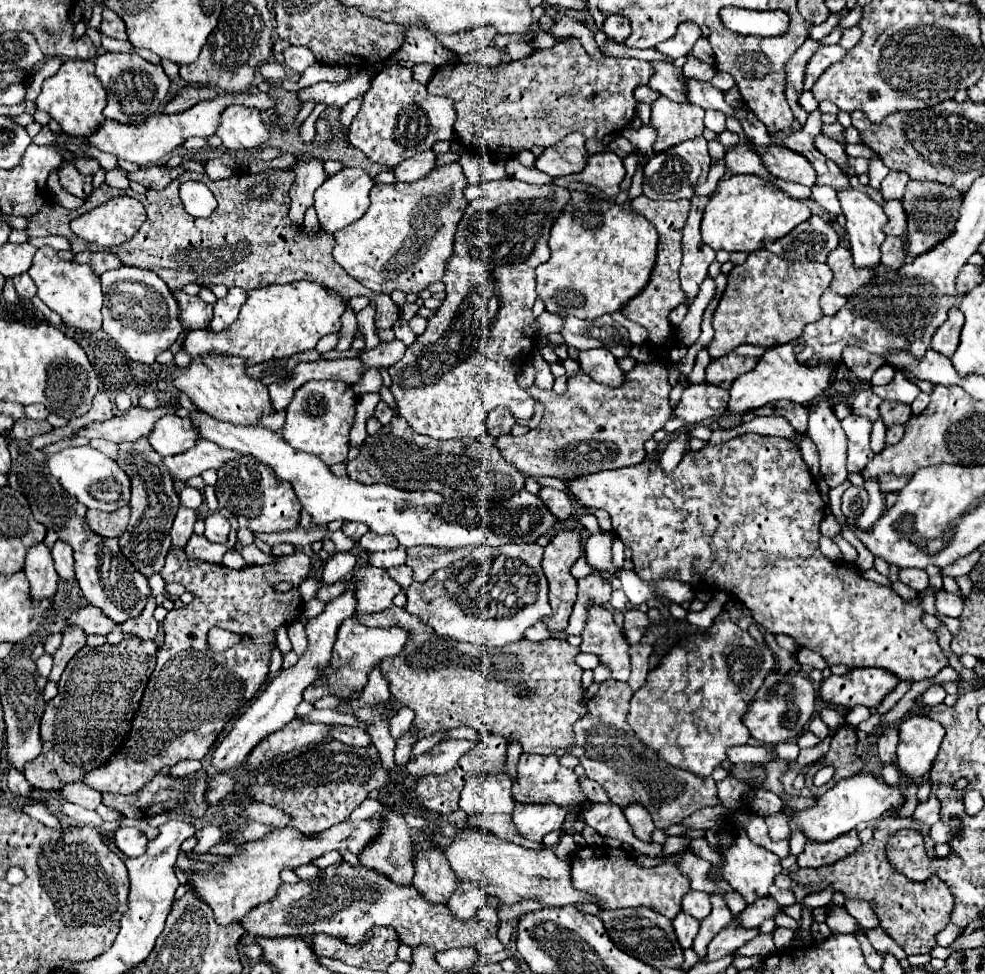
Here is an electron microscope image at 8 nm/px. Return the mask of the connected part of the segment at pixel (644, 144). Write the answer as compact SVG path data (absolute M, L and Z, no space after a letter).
M650 123L648 125L642 125L638 131L632 131L632 129L624 129L622 133L634 147L640 149L640 153L644 155L644 161L642 161L642 167L648 163L648 157L654 155L654 149L652 149L652 143L656 141L656 127L652 127Z

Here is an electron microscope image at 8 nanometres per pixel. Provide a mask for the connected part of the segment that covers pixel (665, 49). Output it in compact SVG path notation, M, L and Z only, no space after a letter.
M682 23L682 25L678 25L678 31L670 39L656 45L656 49L670 59L678 59L692 51L692 47L700 39L700 35L702 33L696 23Z

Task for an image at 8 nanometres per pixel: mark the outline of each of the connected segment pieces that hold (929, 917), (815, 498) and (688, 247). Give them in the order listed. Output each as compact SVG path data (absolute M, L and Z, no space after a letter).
M888 817L876 823L872 841L868 841L866 845L860 845L856 853L826 867L792 871L790 877L798 883L810 885L814 891L822 891L826 885L832 883L836 891L846 893L848 899L874 901L876 903L874 913L878 915L880 925L908 955L930 953L930 949L936 945L936 933L940 933L950 923L954 897L948 886L938 877L932 877L925 882L913 882L890 865L890 861L886 859L886 845L888 845L888 839L900 829L920 831L924 835L926 851L930 853L930 857L934 857L934 841L928 837L928 825L912 821L910 817L908 819Z
M744 433L740 437L734 437L726 443L720 445L704 445L704 449L700 451L688 451L682 461L678 463L678 467L674 471L664 471L660 467L654 467L652 459L642 461L636 467L624 467L624 469L616 469L616 471L604 471L604 473L592 473L590 477L580 477L574 481L568 481L570 491L574 493L576 501L582 507L588 509L604 509L610 513L612 517L612 533L632 551L632 563L634 563L634 571L640 579L650 581L650 583L658 583L662 579L676 579L682 581L686 585L690 585L692 591L726 591L728 595L732 595L734 601L746 605L750 609L750 615L756 623L760 623L762 627L766 627L772 635L776 633L784 633L794 637L794 641L800 647L812 649L816 653L820 653L824 657L824 661L828 665L848 665L848 667L882 667L892 671L898 679L906 681L906 679L928 679L934 677L942 667L948 665L946 655L942 653L942 649L936 643L936 635L924 627L924 623L920 621L922 617L922 609L918 605L918 599L912 599L910 603L906 603L896 591L892 591L892 587L884 587L880 583L874 581L866 581L862 579L862 575L848 567L848 565L840 565L840 563L832 563L828 561L820 549L818 549L818 539L820 539L820 521L824 519L824 501L820 497L820 491L816 487L816 481L808 469L808 465L804 463L800 449L794 441L790 439L782 439L782 437L764 437L764 435L756 435L756 433Z
M694 195L690 201L692 201L690 215L688 215L686 227L682 229L684 257L682 257L682 267L680 267L680 281L682 281L682 289L686 291L688 305L694 301L702 281L708 277L708 267L716 255L712 251L712 247L704 245L704 241L700 237L702 213L704 213L704 207L708 205L710 197L708 195Z

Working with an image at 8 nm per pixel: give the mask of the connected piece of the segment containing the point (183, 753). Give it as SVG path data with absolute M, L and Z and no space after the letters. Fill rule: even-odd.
M170 551L166 557L166 565L160 571L164 579L178 579L196 599L180 611L170 611L164 619L164 645L158 651L158 663L152 671L152 677L144 689L144 697L140 699L138 711L130 723L130 731L116 755L112 755L104 765L88 771L80 777L80 783L100 791L100 793L136 793L142 789L154 775L160 773L162 767L176 765L182 759L202 759L210 753L218 733L224 725L242 713L242 709L260 693L262 685L268 679L270 665L270 647L274 645L274 631L278 625L286 625L298 617L298 609L302 613L302 599L298 593L298 585L310 575L310 557L302 551L294 551L288 557L280 557L276 565L250 565L246 569L234 571L224 565L190 561L184 551ZM280 581L288 581L294 587L286 593L274 591L274 585ZM210 627L222 627L232 633L246 633L248 639L240 641L224 655L216 655L206 647L206 633Z

